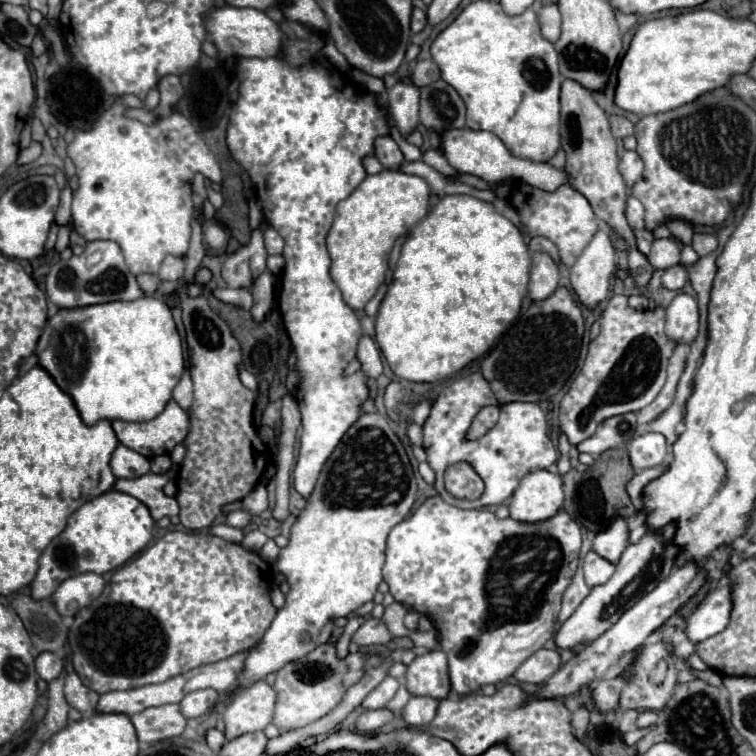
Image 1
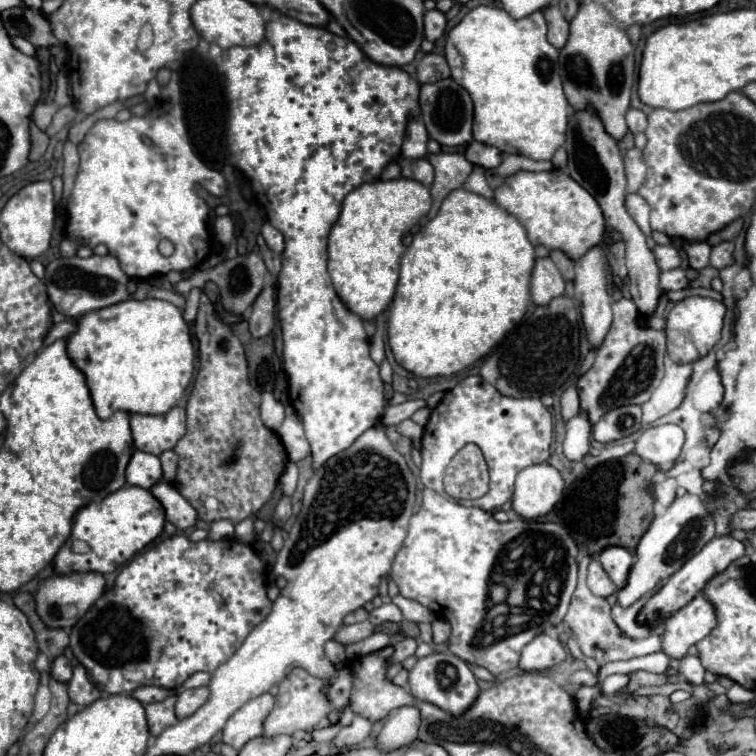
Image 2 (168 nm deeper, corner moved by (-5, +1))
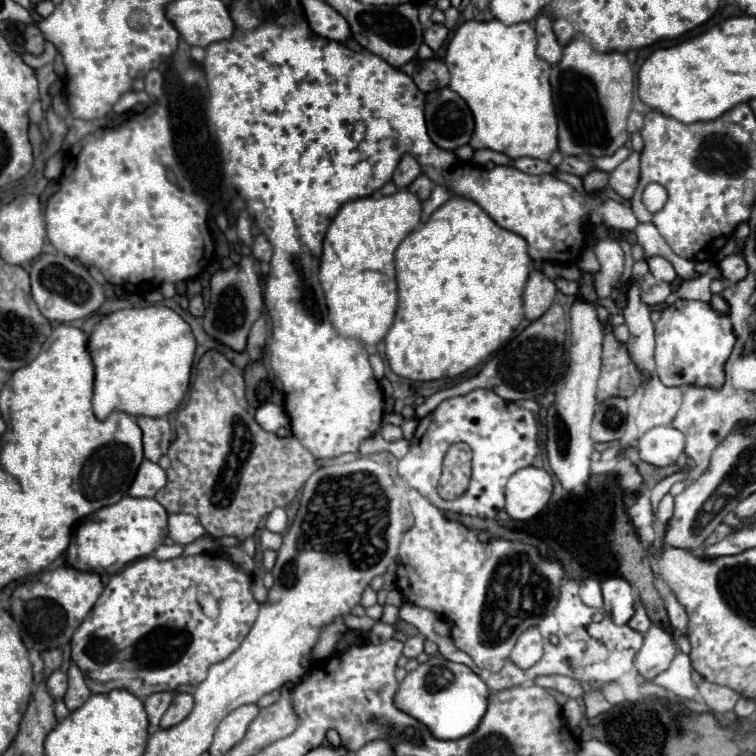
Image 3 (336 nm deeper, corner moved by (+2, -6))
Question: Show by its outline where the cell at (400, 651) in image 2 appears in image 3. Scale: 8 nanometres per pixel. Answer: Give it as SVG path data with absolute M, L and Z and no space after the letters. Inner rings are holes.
M422 634L408 638L406 644L404 644L404 656L408 656L408 658L416 658L416 656L424 650L424 642L426 642L426 638L424 638Z

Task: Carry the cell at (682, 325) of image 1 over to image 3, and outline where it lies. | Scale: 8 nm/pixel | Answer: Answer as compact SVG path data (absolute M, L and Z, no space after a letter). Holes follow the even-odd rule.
M676 300L662 310L656 328L656 376L664 386L696 384L700 388L720 388L726 380L724 366L736 344L736 334L728 316L718 314L710 304L698 300Z

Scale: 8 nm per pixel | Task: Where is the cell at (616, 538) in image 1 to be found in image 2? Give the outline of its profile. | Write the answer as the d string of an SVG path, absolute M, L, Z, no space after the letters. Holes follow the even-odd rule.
M613 545L613 547L603 549L603 551L597 555L597 559L601 561L603 569L605 569L607 575L613 579L613 583L615 583L617 587L623 587L625 581L627 581L627 573L629 573L631 565L635 563L633 551L627 549L627 547L617 547L617 545Z

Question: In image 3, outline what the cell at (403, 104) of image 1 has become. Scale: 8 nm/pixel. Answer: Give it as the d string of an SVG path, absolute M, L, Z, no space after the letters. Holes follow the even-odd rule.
M406 154L402 160L400 160L400 164L398 164L398 168L394 170L394 178L392 178L392 182L396 184L396 188L406 188L408 184L412 184L412 180L416 180L416 176L420 176L420 166L418 166L418 162L410 156L410 154Z

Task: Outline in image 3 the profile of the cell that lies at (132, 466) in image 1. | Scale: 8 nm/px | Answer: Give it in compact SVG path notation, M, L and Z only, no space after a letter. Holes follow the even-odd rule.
M144 460L138 468L138 474L130 486L130 496L134 498L154 498L154 494L164 488L166 484L166 472L150 462L150 460Z

